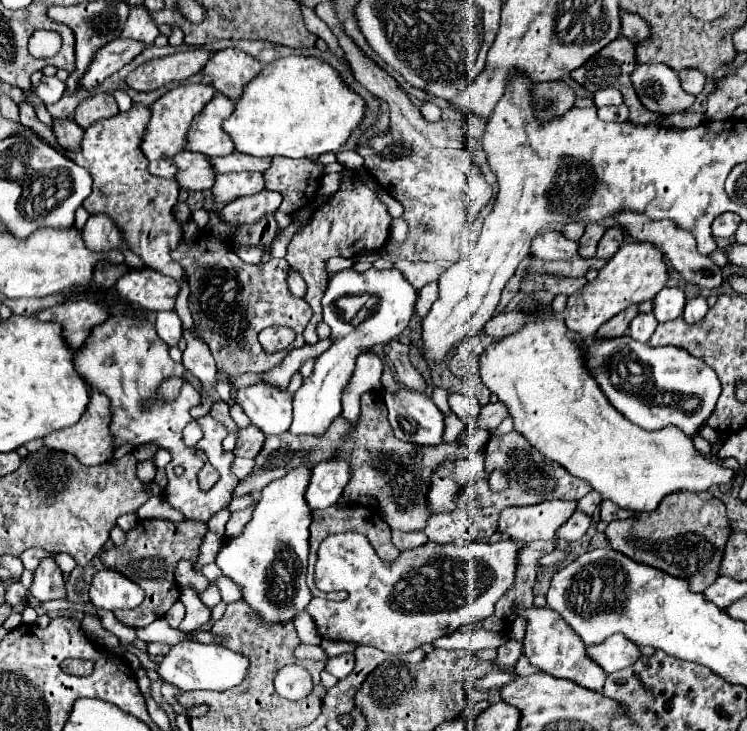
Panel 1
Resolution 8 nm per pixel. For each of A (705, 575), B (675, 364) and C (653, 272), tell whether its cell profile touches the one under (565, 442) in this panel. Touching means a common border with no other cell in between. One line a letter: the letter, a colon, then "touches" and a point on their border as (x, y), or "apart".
A: touches (669, 495)
B: touches (616, 407)
C: touches (568, 328)

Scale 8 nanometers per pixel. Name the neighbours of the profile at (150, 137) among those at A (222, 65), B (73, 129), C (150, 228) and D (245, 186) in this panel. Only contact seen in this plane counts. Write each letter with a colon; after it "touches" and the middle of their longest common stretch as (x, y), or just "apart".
A: touches (211, 85)
B: apart
C: touches (146, 156)
D: apart

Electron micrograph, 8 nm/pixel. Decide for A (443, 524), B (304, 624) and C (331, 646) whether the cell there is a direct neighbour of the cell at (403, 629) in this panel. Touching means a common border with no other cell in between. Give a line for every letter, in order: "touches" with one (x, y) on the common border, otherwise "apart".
A: touches (442, 543)
B: touches (314, 624)
C: touches (341, 640)

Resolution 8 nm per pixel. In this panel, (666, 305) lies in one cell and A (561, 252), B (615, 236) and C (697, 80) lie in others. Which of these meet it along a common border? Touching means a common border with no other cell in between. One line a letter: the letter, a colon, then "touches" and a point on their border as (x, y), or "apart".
A: apart
B: apart
C: apart

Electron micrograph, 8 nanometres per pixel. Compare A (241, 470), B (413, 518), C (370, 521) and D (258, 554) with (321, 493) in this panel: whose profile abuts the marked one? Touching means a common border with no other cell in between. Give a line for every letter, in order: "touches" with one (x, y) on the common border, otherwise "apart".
A: apart
B: touches (343, 460)
C: touches (324, 508)
D: touches (305, 491)

